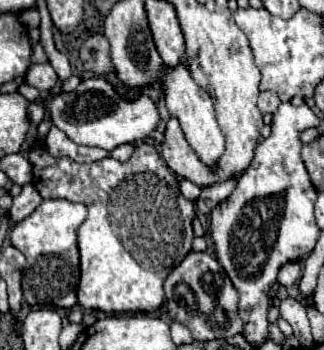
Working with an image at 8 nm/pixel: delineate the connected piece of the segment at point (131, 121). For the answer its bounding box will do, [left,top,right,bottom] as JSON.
[48,76,160,150]

